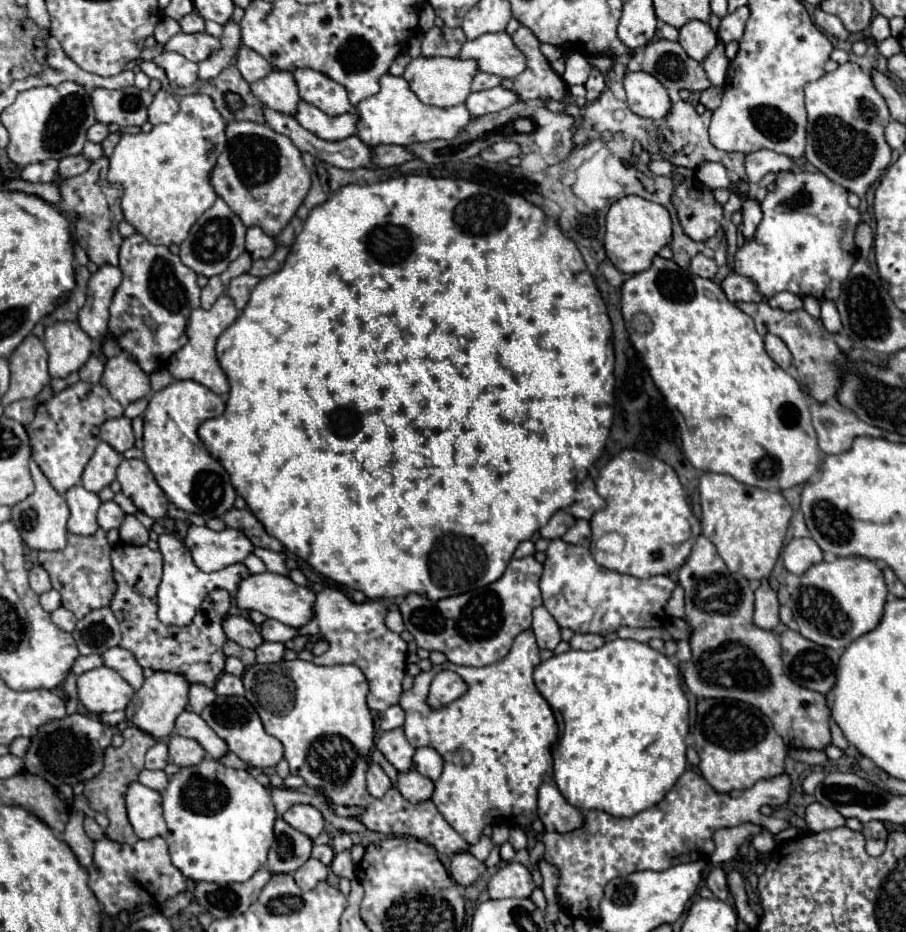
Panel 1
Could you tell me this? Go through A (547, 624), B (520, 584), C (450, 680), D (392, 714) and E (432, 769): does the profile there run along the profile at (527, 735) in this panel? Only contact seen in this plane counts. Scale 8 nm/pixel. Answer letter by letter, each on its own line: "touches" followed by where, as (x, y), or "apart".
A: touches (535, 638)
B: touches (491, 662)
C: touches (462, 678)
D: touches (404, 713)
E: touches (438, 754)

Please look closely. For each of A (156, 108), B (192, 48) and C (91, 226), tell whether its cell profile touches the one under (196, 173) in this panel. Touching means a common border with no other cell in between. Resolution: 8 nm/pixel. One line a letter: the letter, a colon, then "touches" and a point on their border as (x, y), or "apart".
A: touches (172, 117)
B: apart
C: touches (116, 183)

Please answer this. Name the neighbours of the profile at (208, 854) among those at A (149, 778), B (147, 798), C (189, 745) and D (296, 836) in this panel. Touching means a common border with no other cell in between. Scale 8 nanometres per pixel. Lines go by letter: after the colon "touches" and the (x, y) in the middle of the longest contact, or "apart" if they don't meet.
A: touches (166, 785)
B: touches (162, 814)
C: touches (194, 764)
D: touches (273, 841)

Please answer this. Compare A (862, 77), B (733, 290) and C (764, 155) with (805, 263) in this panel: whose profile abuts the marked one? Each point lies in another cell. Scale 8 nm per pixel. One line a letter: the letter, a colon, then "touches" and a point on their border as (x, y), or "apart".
A: touches (832, 180)
B: touches (752, 280)
C: touches (785, 170)

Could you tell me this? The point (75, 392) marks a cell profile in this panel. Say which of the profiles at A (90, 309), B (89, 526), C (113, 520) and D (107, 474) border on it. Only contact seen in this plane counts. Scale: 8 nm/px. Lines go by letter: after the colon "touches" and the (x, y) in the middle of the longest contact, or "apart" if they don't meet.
A: apart
B: touches (72, 486)
C: apart
D: touches (87, 462)

